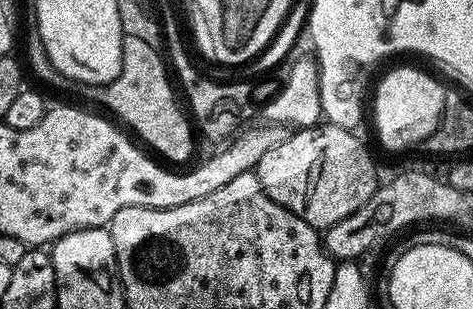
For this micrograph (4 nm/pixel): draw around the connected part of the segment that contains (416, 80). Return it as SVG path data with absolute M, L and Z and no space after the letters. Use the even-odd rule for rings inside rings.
M398 66L395 70L390 70L386 75L383 76L382 79L378 82L378 91L373 91L372 94L372 102L374 98L374 130L378 133L378 142L383 146L386 150L406 150L409 146L417 147L422 141L425 140L428 136L432 136L432 132L438 127L438 122L442 118L442 110L446 106L446 96L447 91L445 89L442 90L442 86L437 82L436 79L433 78L430 74L425 74L422 70L413 70L410 66Z

